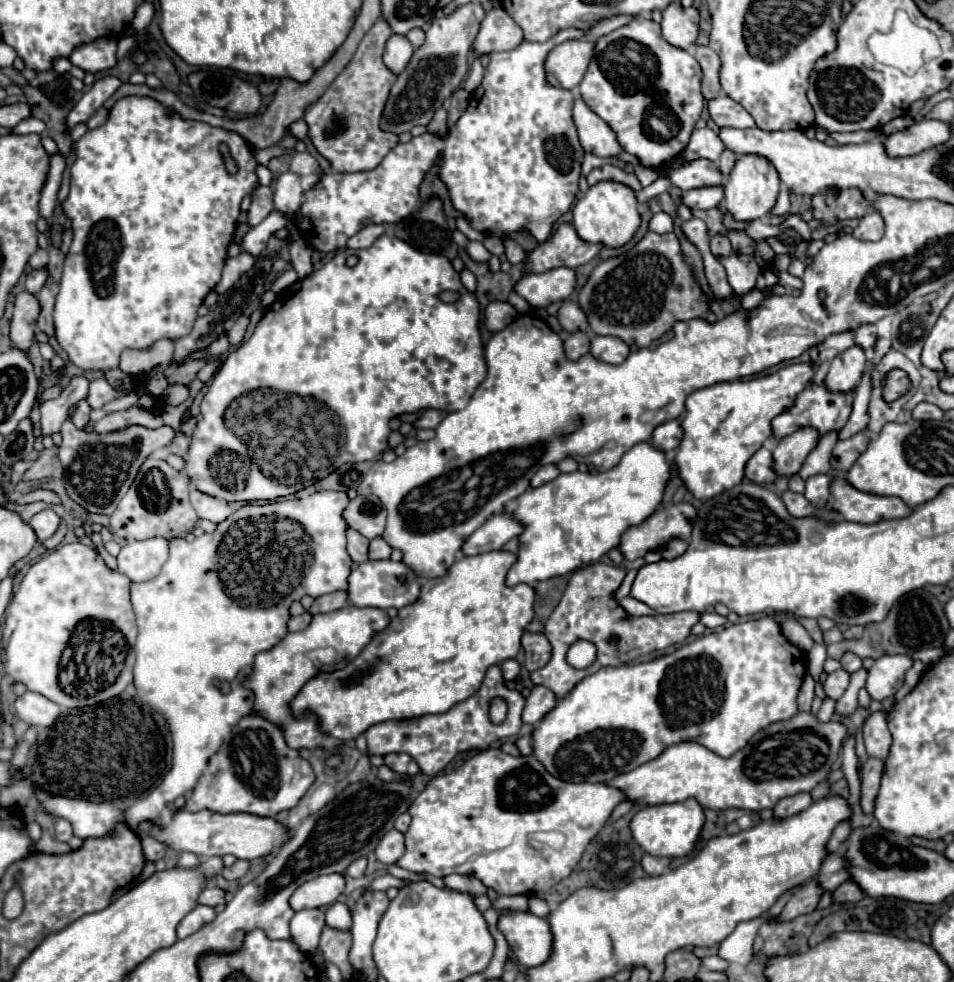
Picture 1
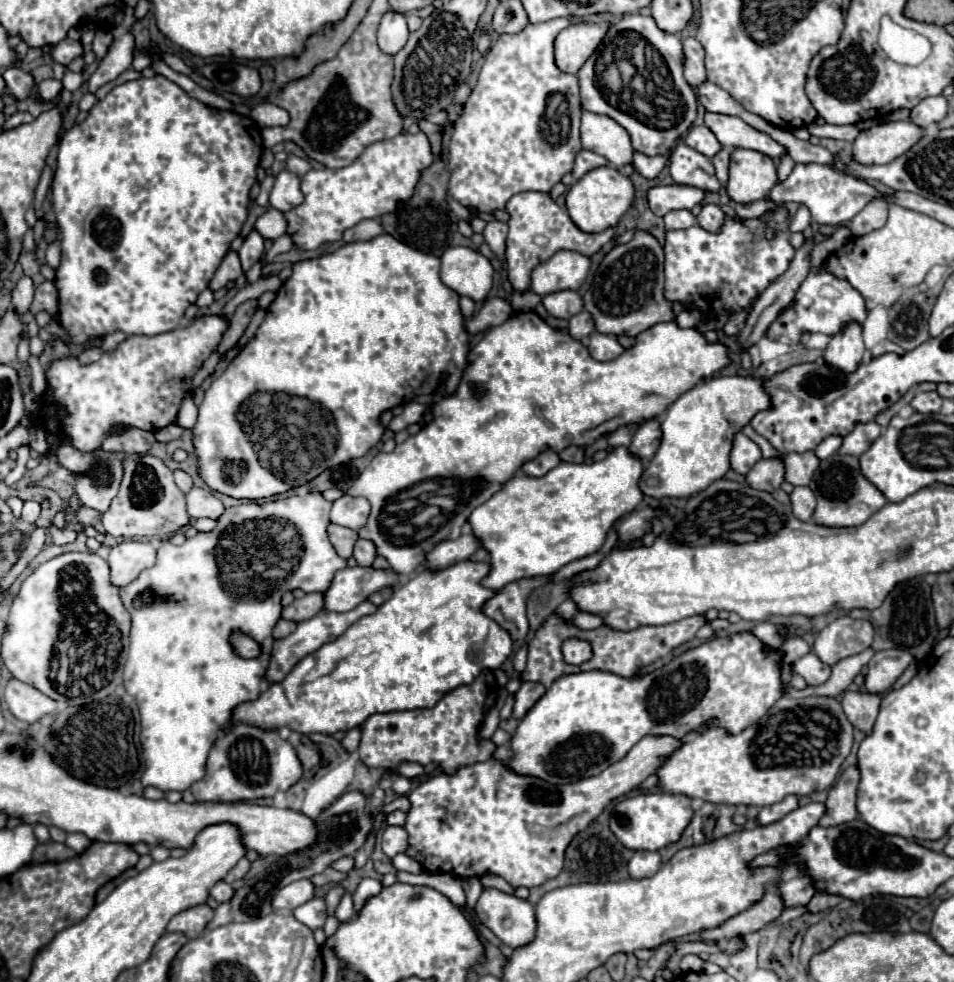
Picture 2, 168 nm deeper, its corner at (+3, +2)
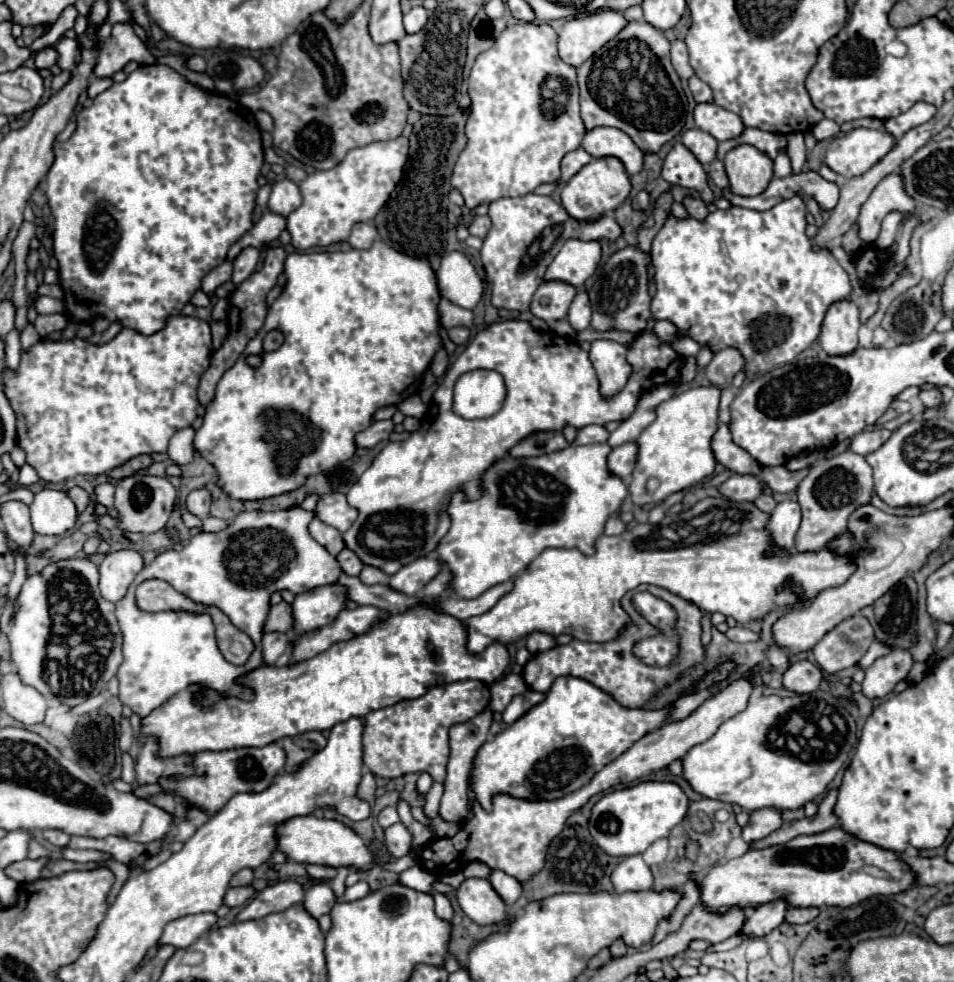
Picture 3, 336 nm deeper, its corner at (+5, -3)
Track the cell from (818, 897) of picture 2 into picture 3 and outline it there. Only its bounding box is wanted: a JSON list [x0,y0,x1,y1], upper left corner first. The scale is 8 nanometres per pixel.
[787,908,819,924]

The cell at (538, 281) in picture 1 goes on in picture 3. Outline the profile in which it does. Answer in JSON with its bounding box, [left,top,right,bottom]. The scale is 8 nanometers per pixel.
[543,240,601,288]

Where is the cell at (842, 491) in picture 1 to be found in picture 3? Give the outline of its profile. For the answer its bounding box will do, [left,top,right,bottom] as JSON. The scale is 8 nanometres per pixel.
[797,452,873,550]

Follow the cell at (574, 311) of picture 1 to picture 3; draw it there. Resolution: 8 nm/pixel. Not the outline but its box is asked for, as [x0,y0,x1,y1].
[531,280,577,322]

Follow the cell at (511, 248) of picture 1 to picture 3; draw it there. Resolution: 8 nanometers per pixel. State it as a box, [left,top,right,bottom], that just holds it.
[469,216,491,240]

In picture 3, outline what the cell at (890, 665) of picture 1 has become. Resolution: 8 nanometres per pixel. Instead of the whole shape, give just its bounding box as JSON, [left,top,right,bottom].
[863,650,913,700]

